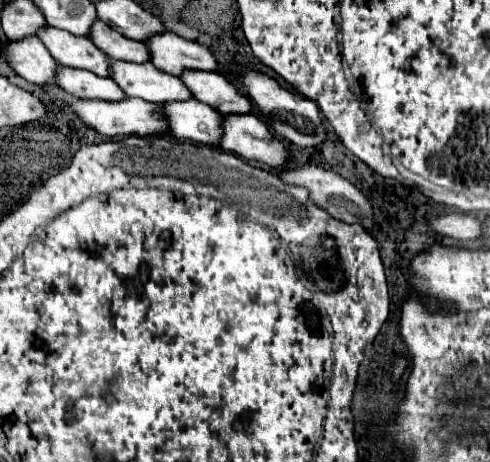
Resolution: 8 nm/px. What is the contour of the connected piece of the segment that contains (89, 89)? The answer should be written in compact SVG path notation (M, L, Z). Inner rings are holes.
M59 67L55 71L55 83L67 93L79 99L103 99L103 101L119 101L125 93L117 87L117 83L109 77L99 77L83 69Z

